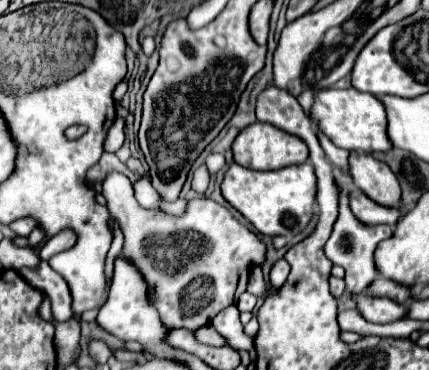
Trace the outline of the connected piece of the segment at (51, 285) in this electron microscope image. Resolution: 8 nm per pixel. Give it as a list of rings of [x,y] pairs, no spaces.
[[[40,262],[40,266],[36,270],[22,268],[20,274],[30,286],[40,288],[42,292],[48,294],[48,298],[52,302],[52,316],[54,316],[54,320],[62,322],[62,320],[70,320],[74,316],[74,312],[70,308],[72,296],[68,292],[68,284],[66,284],[66,280],[60,278],[60,274],[56,274],[48,266],[48,262]]]

